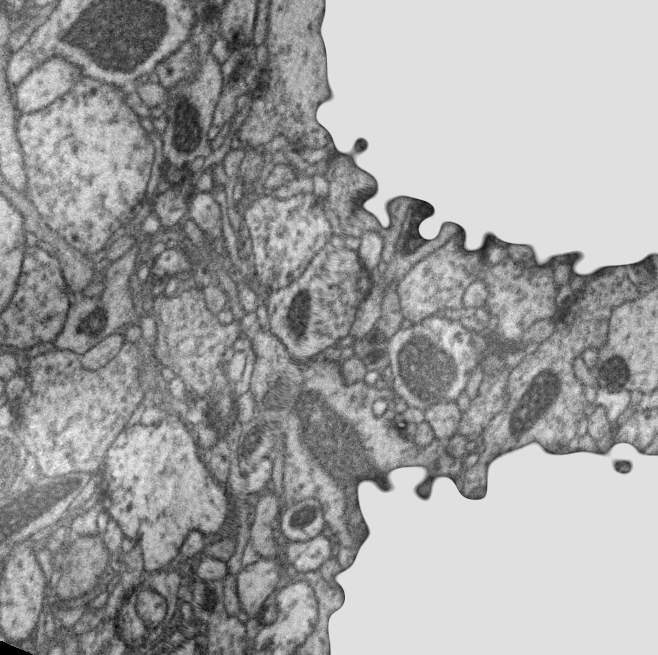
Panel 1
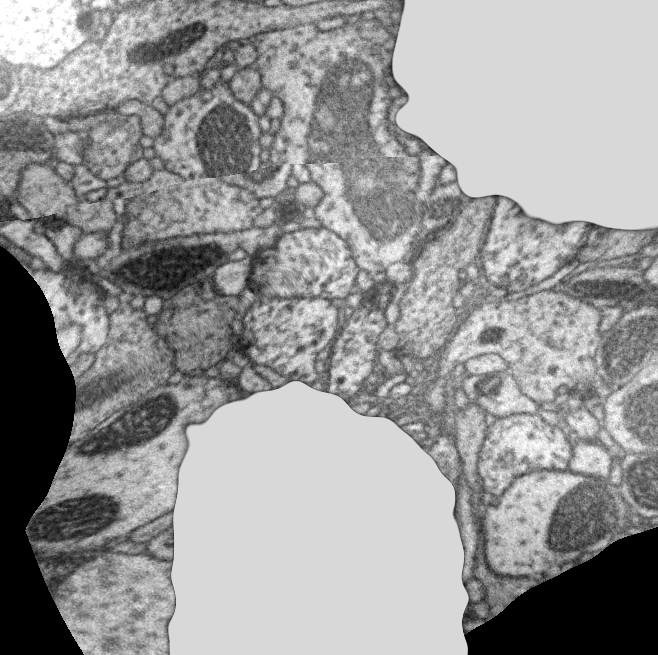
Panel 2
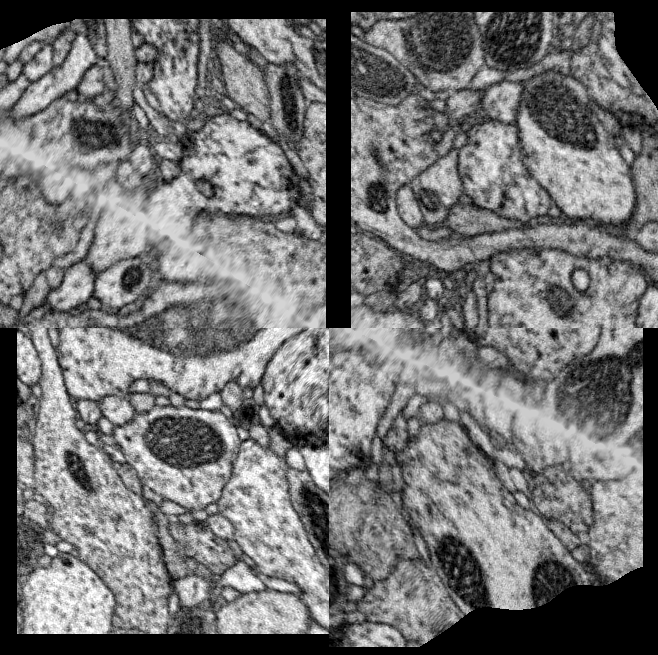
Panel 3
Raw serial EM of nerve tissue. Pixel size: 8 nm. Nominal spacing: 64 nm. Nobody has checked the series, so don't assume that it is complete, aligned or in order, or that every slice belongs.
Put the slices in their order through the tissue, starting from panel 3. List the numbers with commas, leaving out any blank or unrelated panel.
3, 2, 1

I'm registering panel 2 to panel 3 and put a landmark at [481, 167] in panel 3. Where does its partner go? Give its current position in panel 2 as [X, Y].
[524, 437]

